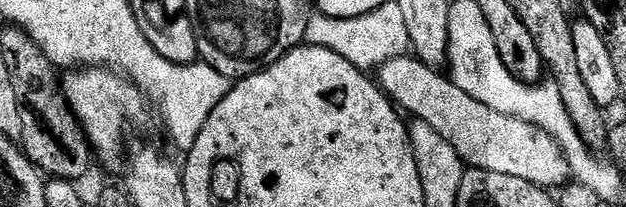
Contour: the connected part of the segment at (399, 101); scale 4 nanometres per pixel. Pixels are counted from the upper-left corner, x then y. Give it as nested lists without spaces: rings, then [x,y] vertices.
[[[407,55],[386,61],[377,70],[376,81],[382,92],[399,110],[407,109],[411,113],[409,115],[411,118],[428,123],[428,127],[432,127],[436,135],[444,135],[444,139],[448,139],[448,143],[456,147],[456,151],[467,166],[484,171],[496,171],[500,175],[516,175],[516,179],[528,179],[528,183],[539,185],[547,191],[554,191],[554,188],[557,190],[571,180],[570,165],[566,162],[565,155],[558,148],[558,144],[542,129],[515,117],[492,111],[492,107],[484,107],[484,103],[468,95],[468,91],[460,91],[460,87],[456,87],[456,83],[449,76],[428,67],[417,57]]]

